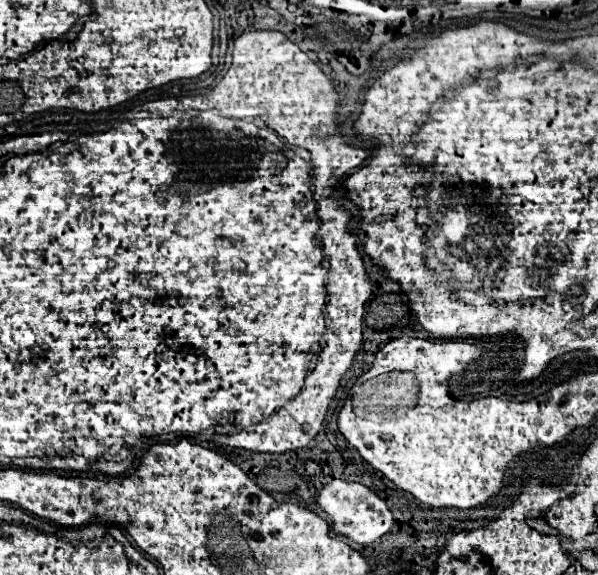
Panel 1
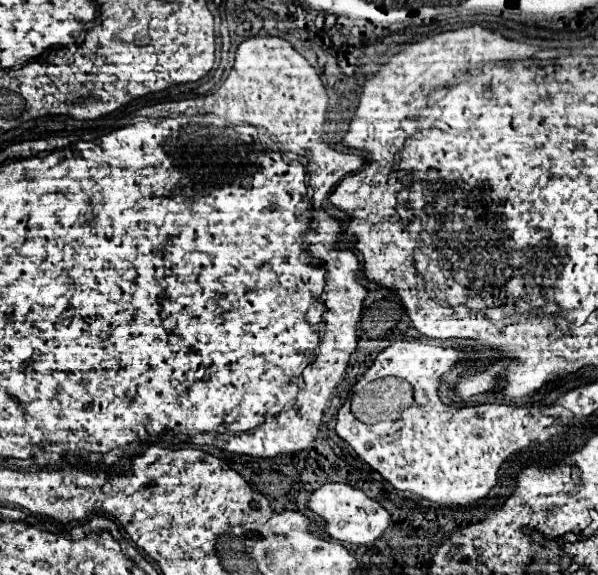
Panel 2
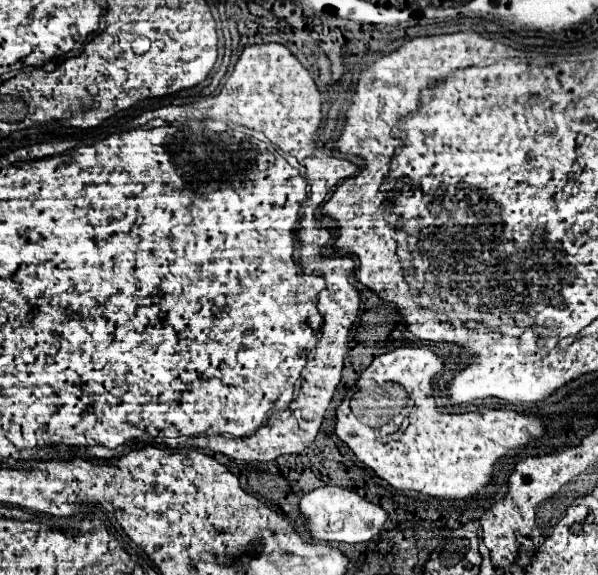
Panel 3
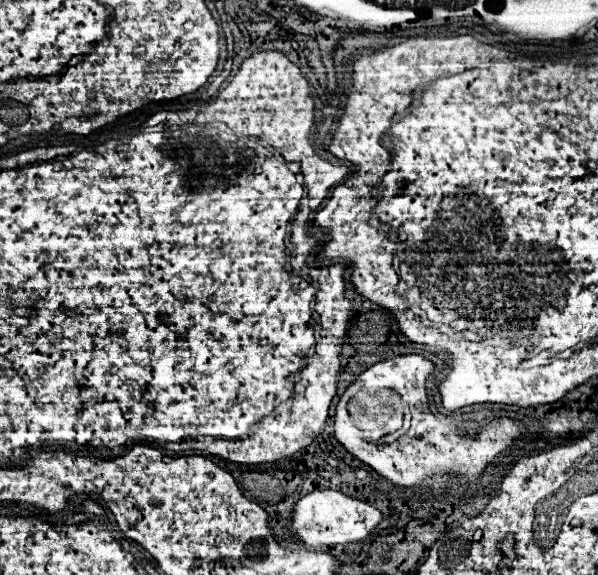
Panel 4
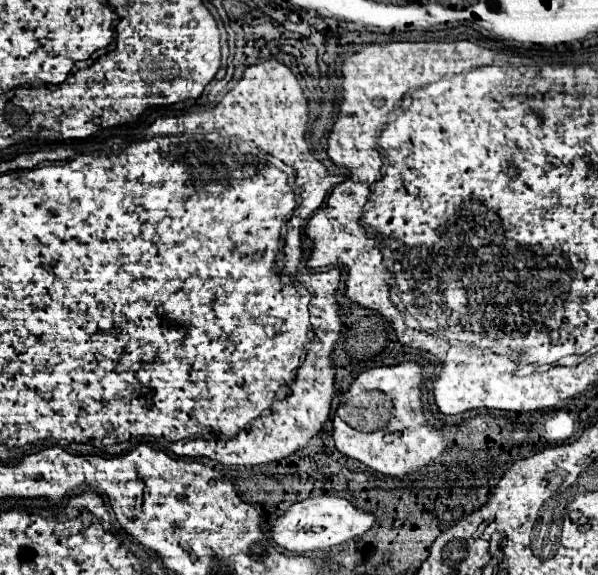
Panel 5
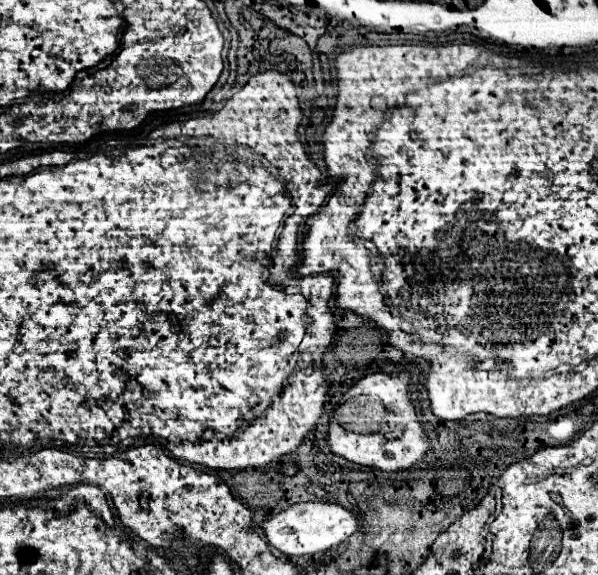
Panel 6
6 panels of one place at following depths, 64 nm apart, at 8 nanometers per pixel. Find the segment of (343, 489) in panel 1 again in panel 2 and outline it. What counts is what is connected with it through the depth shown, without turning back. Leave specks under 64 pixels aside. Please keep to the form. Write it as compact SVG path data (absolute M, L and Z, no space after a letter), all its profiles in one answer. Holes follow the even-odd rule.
M342 482L324 484L320 490L312 492L312 496L308 500L308 508L326 520L324 530L334 540L352 542L352 544L372 544L374 540L378 540L382 536L382 532L390 526L390 520L392 520L388 510L380 502L368 498L364 494L364 490L354 488L350 484L342 484Z

